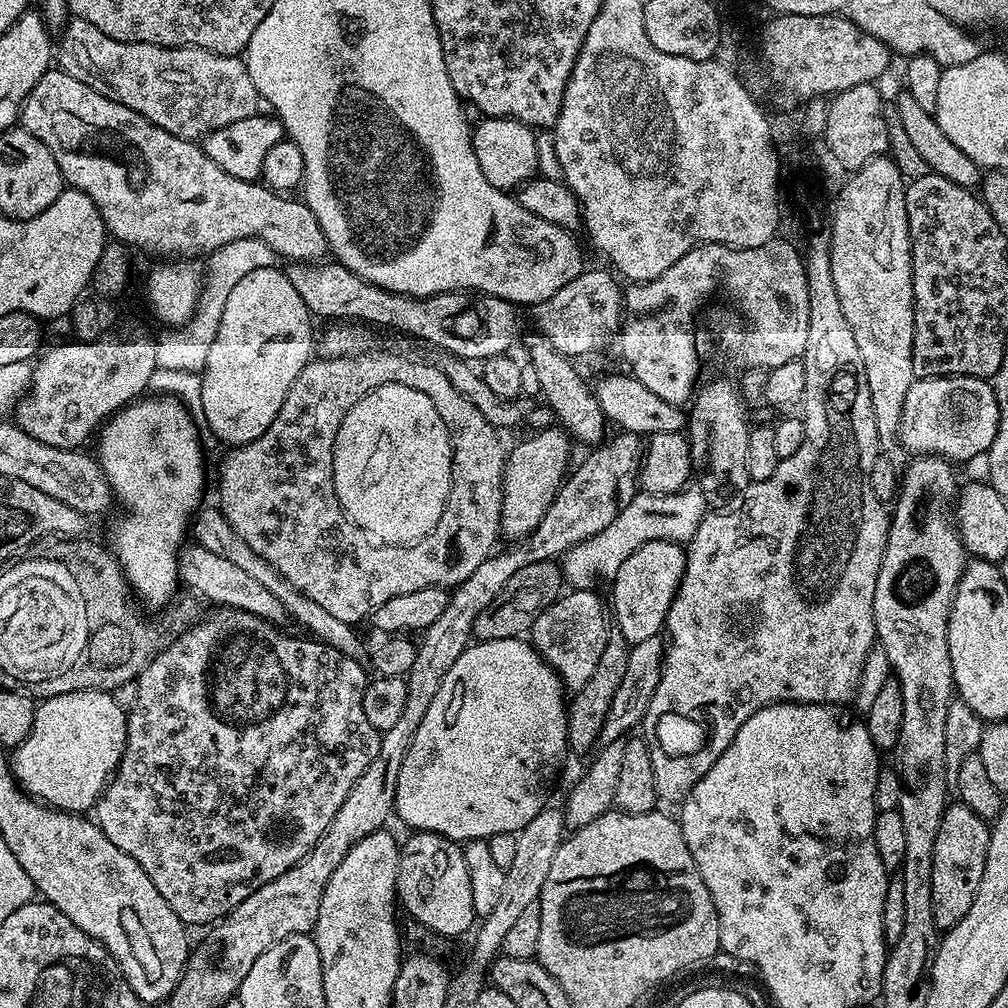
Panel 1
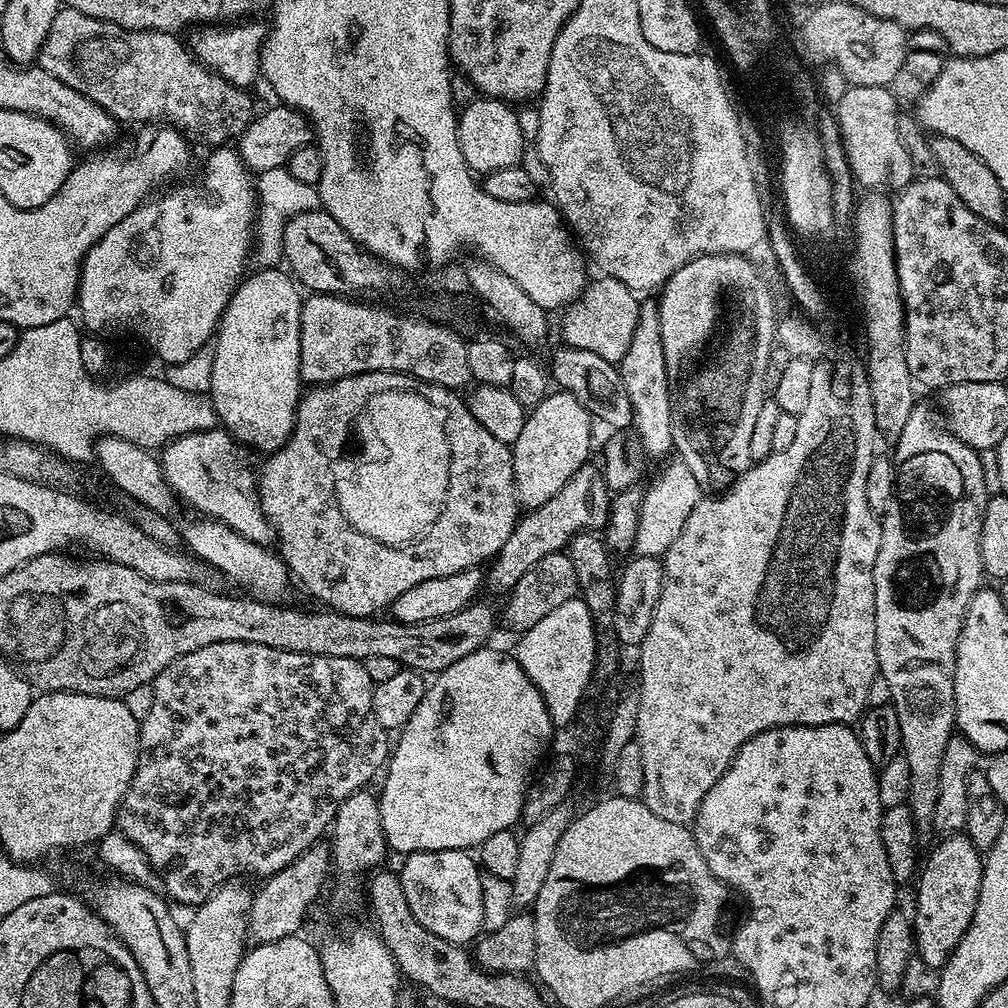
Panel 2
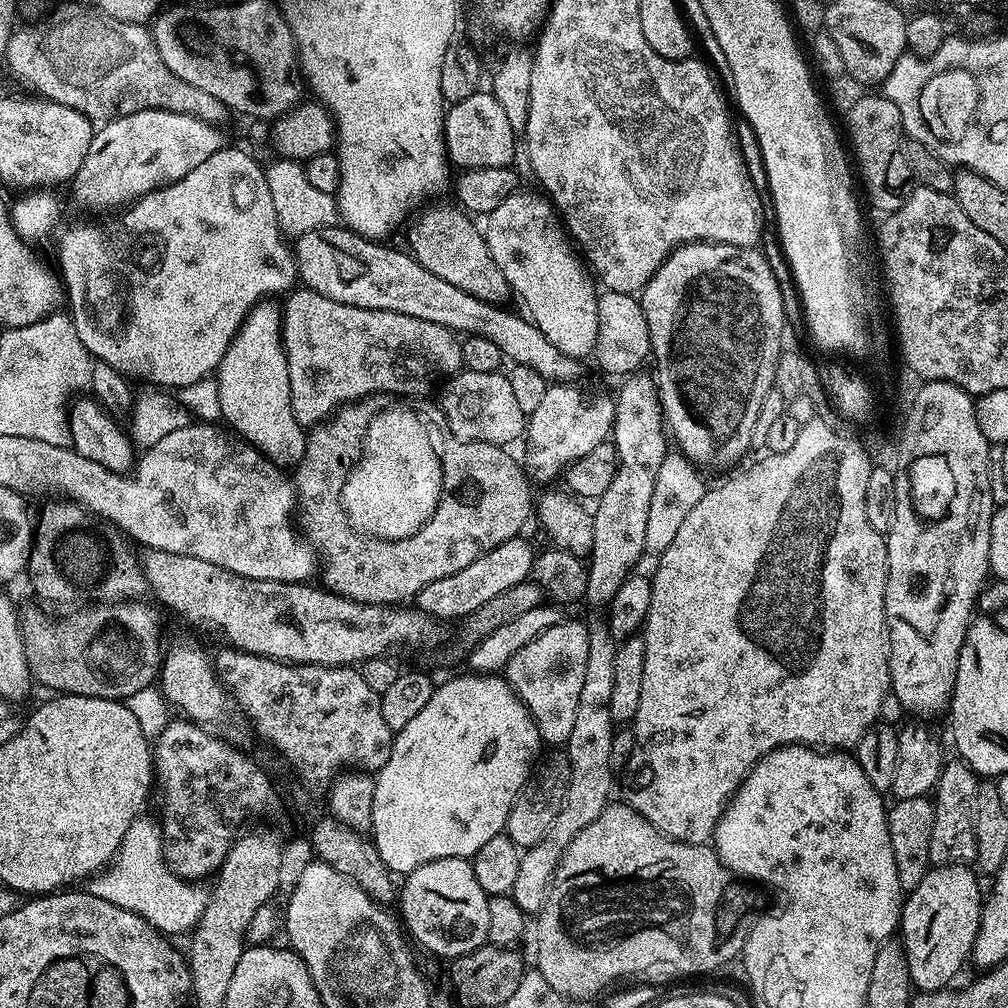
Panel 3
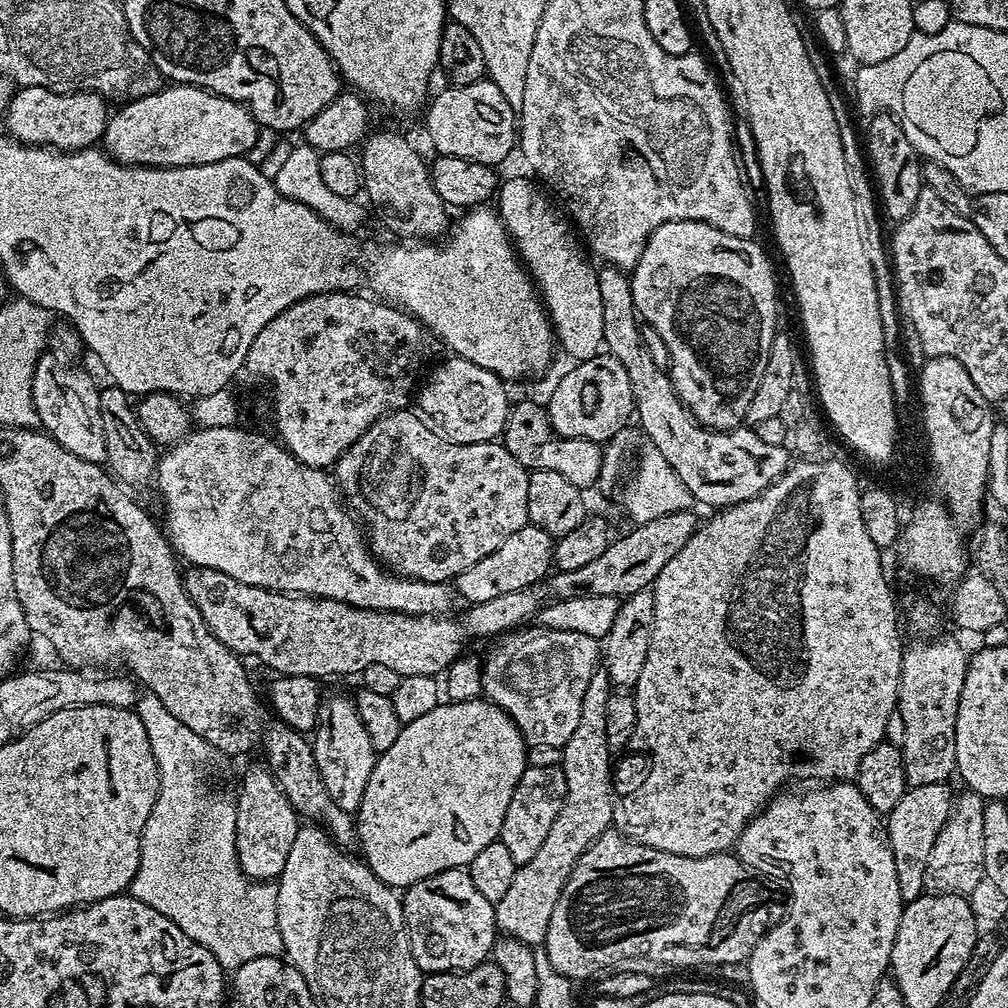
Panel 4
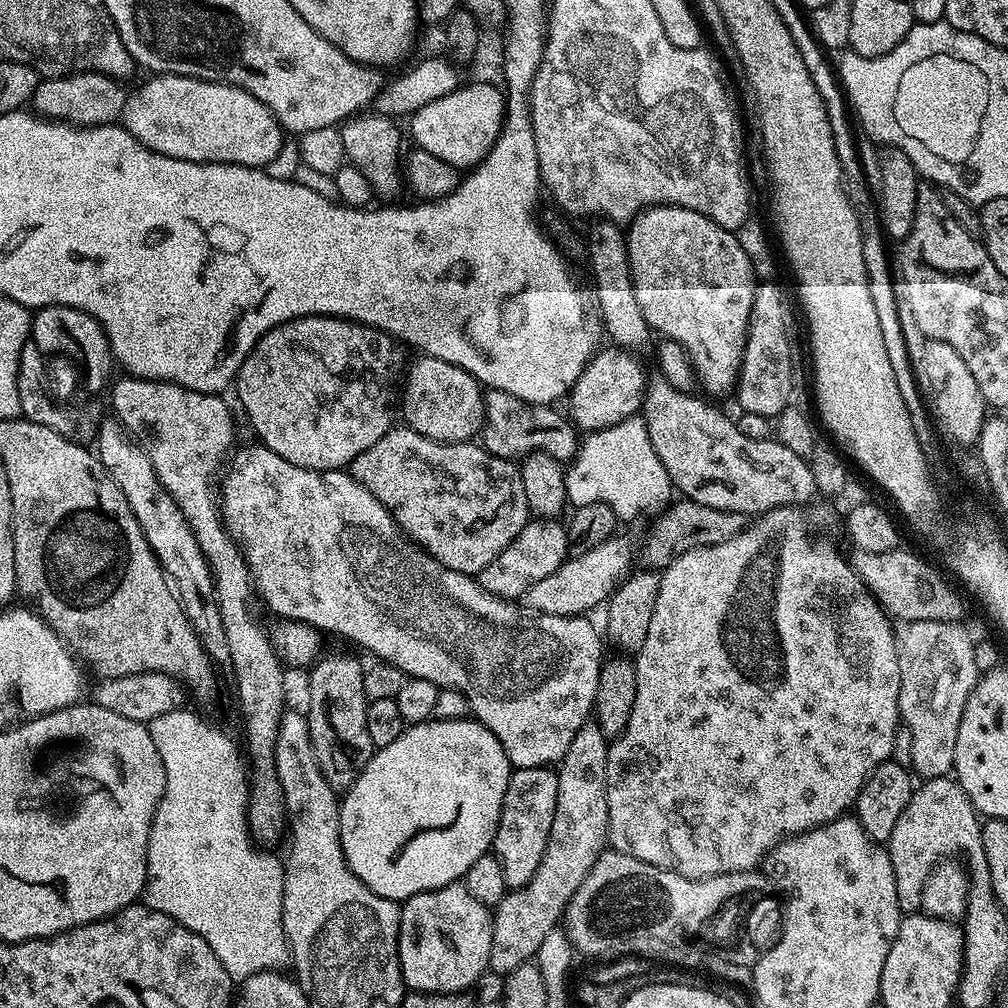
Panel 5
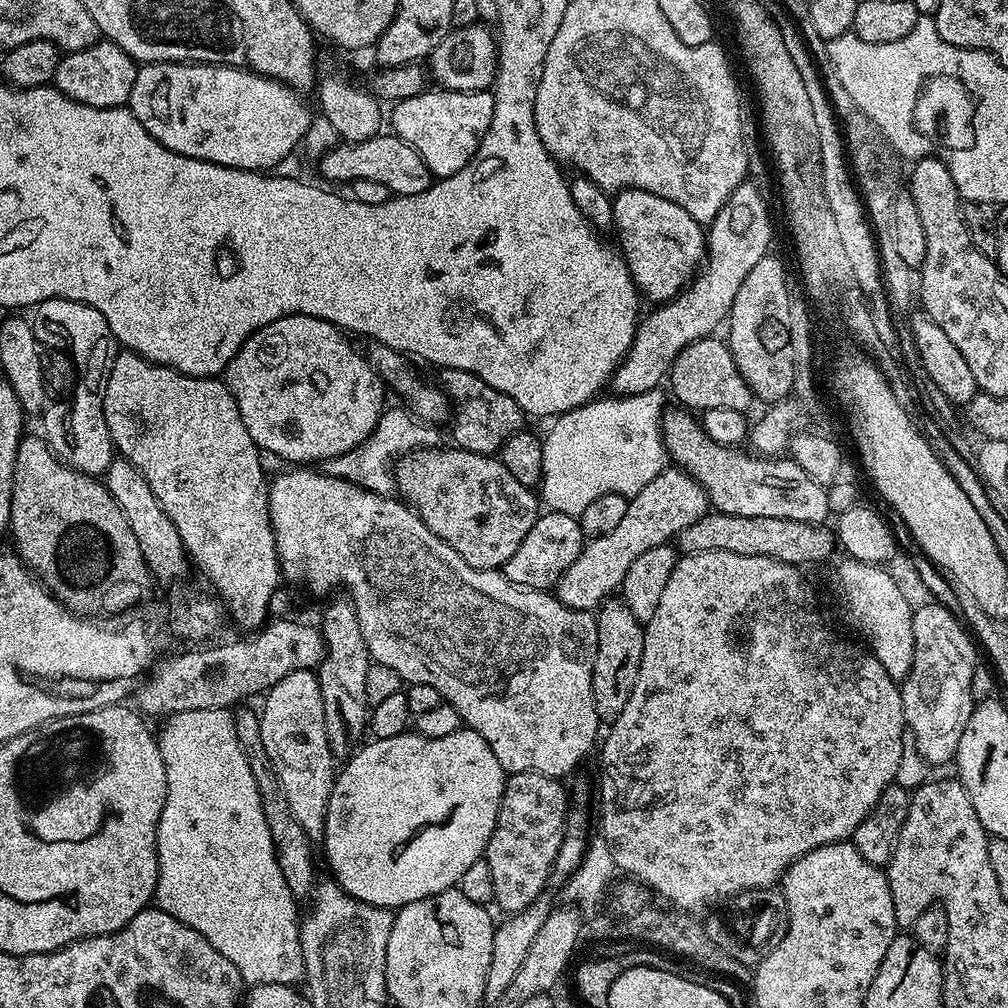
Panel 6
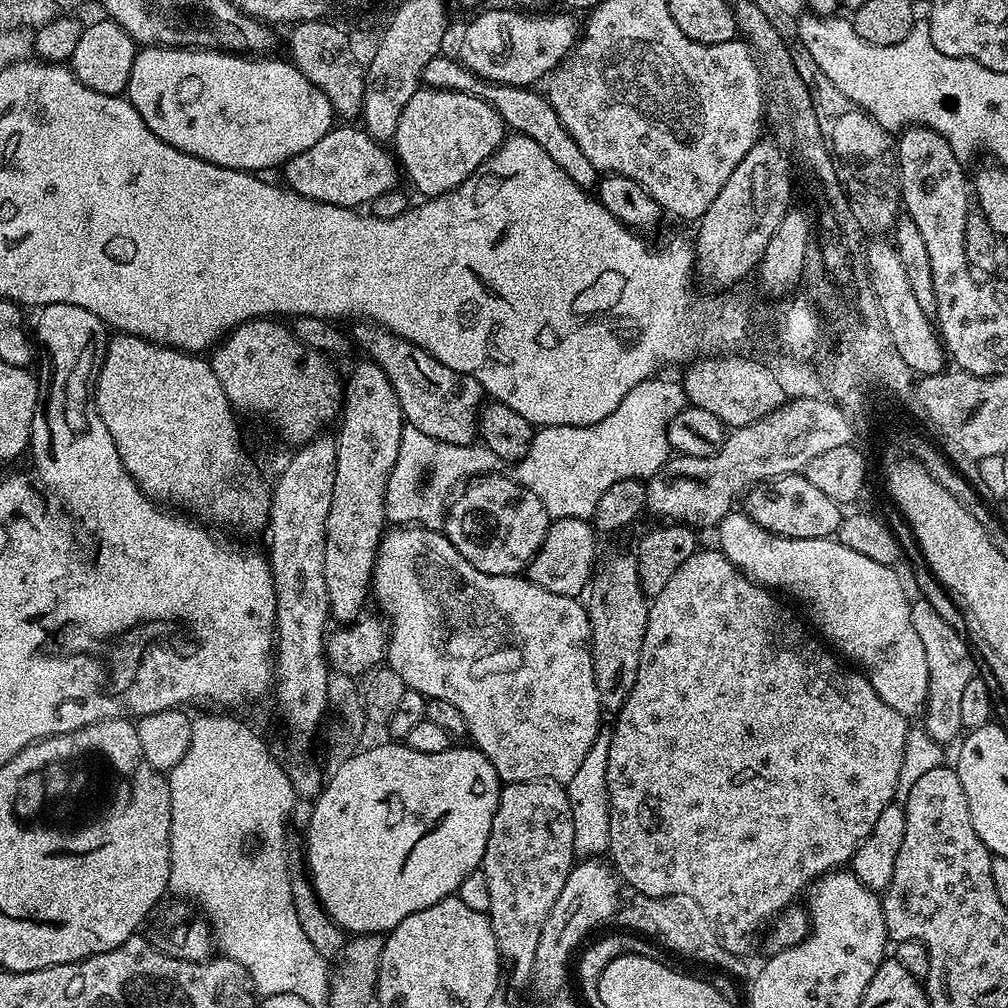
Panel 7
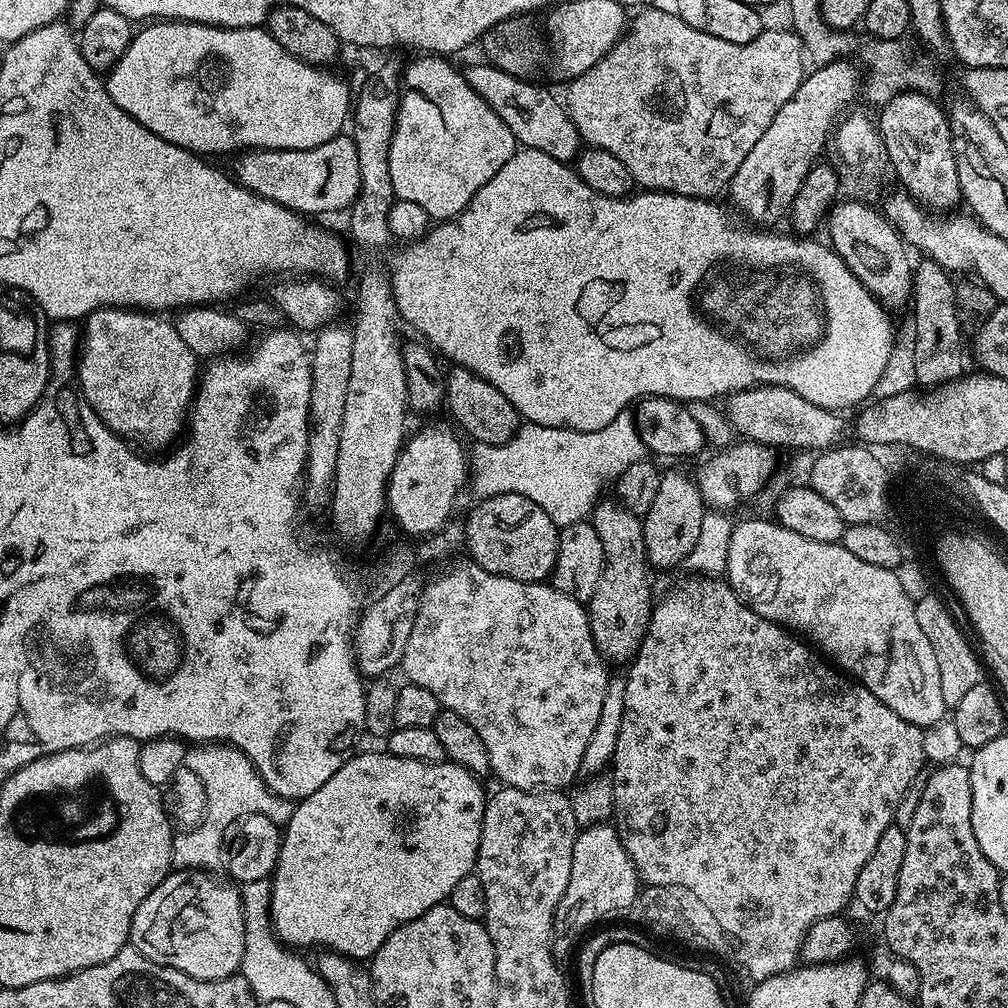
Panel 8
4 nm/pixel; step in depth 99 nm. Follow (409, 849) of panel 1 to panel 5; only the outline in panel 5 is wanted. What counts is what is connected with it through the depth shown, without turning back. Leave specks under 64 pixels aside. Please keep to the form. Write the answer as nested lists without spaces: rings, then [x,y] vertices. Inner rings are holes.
[[[463,883],[447,884],[441,888],[435,888],[429,892],[422,894],[414,894],[406,901],[403,901],[400,910],[400,933],[398,934],[398,958],[400,959],[400,969],[402,970],[402,978],[404,979],[405,989],[414,992],[468,992],[471,984],[479,978],[483,972],[489,971],[488,955],[490,954],[490,946],[492,945],[492,912],[485,904],[478,902],[478,898],[474,898],[470,894],[470,890],[464,888]]]

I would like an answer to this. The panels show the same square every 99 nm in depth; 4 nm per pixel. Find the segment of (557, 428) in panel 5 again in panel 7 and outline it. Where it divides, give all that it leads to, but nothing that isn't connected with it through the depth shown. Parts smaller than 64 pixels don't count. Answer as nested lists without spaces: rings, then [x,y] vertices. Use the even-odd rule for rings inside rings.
[[[363,318],[353,324],[356,324],[350,328],[353,345],[369,352],[372,355],[369,357],[379,363],[386,378],[392,380],[404,419],[411,427],[422,430],[422,434],[430,434],[430,438],[451,444],[471,444],[477,439],[478,413],[486,393],[473,376],[442,366],[442,362],[426,350],[378,324]]]

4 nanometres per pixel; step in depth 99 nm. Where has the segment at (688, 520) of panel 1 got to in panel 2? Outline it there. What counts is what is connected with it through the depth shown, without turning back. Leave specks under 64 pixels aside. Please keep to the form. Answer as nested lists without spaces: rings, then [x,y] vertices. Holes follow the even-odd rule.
[[[679,458],[673,459],[660,474],[652,488],[641,497],[638,530],[633,540],[635,553],[639,556],[661,557],[681,533],[686,518],[702,499],[702,489],[694,474]]]

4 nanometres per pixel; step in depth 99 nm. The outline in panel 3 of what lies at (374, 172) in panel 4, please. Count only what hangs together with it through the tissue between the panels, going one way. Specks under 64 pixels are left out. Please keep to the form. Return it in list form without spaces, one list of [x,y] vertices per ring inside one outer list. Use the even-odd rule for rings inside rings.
[[[455,203],[452,204],[425,207],[425,212],[416,221],[411,221],[412,233],[408,240],[412,243],[412,255],[419,264],[426,266],[426,270],[430,270],[430,274],[446,278],[450,286],[458,286],[458,290],[466,290],[466,294],[471,296],[479,296],[488,304],[503,305],[504,299],[510,296],[510,289],[502,270],[490,254],[485,233],[476,229],[476,224],[472,221],[475,219],[469,213]]]

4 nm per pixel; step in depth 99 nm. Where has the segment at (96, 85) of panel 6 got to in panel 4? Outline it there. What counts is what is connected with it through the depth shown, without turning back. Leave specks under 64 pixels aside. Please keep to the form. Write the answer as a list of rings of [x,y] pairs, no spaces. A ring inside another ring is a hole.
[[[42,86],[17,87],[8,107],[6,132],[22,144],[77,152],[80,148],[90,148],[103,141],[109,115],[109,101],[99,92],[55,92]]]

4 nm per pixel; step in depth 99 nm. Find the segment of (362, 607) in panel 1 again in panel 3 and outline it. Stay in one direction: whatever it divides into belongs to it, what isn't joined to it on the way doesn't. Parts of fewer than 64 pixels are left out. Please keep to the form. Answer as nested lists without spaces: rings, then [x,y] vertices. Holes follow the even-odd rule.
[[[353,402],[344,405],[339,409],[327,422],[321,422],[307,433],[308,441],[306,442],[306,454],[300,459],[300,463],[294,469],[294,483],[296,486],[296,499],[298,501],[299,511],[304,511],[304,528],[302,532],[310,541],[313,548],[316,549],[319,559],[328,563],[328,569],[324,572],[323,587],[330,592],[336,592],[339,596],[345,596],[347,600],[357,600],[363,604],[387,604],[389,606],[399,605],[401,602],[411,601],[422,590],[422,586],[430,586],[430,582],[436,581],[438,578],[446,578],[446,574],[455,574],[458,570],[466,570],[466,566],[470,566],[470,562],[474,562],[474,558],[478,558],[482,554],[486,554],[494,546],[498,546],[507,540],[517,539],[521,535],[520,532],[524,528],[524,523],[534,516],[534,492],[532,496],[533,485],[530,483],[530,477],[523,467],[516,465],[516,460],[511,456],[507,447],[487,444],[484,441],[459,440],[453,439],[452,445],[448,449],[443,449],[442,463],[444,466],[444,490],[440,493],[440,501],[434,510],[434,514],[423,526],[414,534],[410,534],[405,540],[377,540],[375,536],[365,536],[363,532],[353,528],[352,521],[349,520],[347,514],[344,513],[344,499],[340,497],[344,489],[344,478],[348,474],[348,469],[354,460],[354,452],[352,456],[352,447],[359,445],[363,441],[368,422],[373,415],[374,408],[371,408],[368,402]]]

